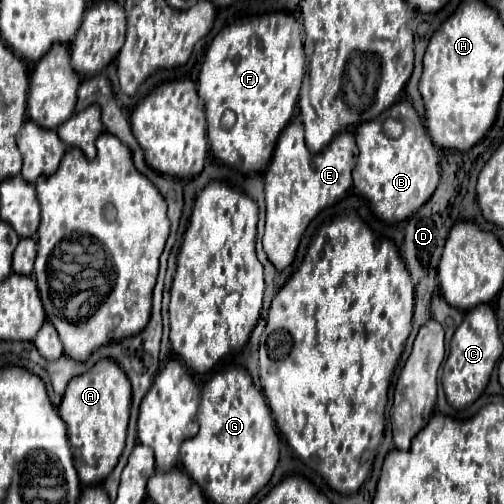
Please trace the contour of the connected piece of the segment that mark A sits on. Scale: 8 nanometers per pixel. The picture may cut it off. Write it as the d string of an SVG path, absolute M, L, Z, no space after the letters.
M100 359L88 373L72 377L72 381L68 383L58 411L68 425L74 465L84 485L102 483L118 463L126 441L130 399L130 381L126 373L116 365L116 361Z

